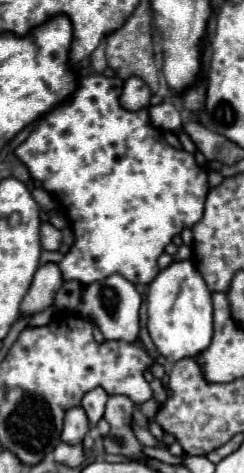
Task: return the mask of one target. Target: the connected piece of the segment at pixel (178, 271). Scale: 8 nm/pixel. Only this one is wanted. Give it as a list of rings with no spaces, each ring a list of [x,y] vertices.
[[[190,260],[172,262],[162,270],[154,282],[148,286],[148,332],[158,352],[168,362],[178,362],[182,358],[202,354],[214,334],[212,326],[212,298],[206,282]]]

